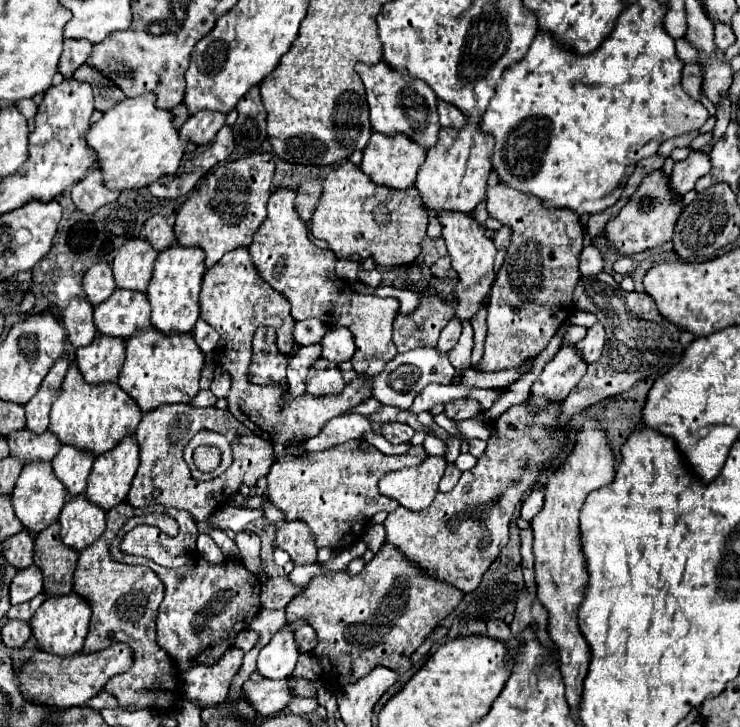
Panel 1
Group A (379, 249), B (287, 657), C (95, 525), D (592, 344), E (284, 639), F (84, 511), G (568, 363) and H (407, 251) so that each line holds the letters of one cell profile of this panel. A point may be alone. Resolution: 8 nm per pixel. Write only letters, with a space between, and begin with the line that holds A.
A H
B E
C F
D
G

